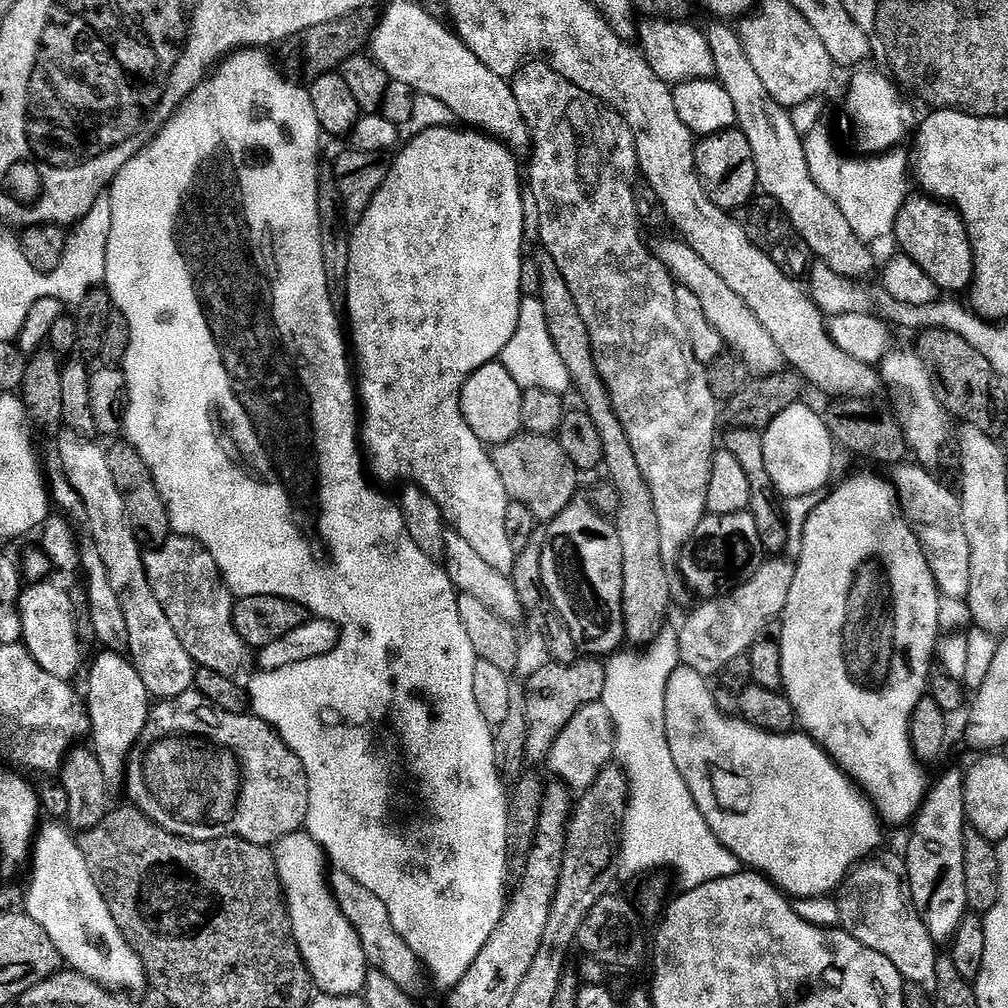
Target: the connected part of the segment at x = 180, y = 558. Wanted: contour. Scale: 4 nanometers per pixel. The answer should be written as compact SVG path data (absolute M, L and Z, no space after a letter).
M172 541L164 551L148 557L148 576L160 603L168 611L175 625L175 643L184 647L184 652L201 668L209 668L222 676L235 677L235 672L244 664L246 645L238 638L232 625L234 598L216 596L212 590L212 578L202 574L202 564L194 562L192 548L185 541Z

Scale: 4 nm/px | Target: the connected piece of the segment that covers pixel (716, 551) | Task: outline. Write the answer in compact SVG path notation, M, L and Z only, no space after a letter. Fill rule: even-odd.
M750 511L725 516L705 515L680 552L678 572L684 575L685 582L700 595L700 598L725 595L737 587L757 563L758 542L755 520Z

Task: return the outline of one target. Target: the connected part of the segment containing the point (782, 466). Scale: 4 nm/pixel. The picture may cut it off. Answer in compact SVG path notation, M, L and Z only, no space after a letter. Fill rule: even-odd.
M799 402L782 410L762 432L762 454L769 482L784 498L823 493L829 487L828 479L832 476L834 441L821 413L807 408L805 404Z

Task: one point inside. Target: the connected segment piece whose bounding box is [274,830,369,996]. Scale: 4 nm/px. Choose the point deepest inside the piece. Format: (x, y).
(327, 942)

